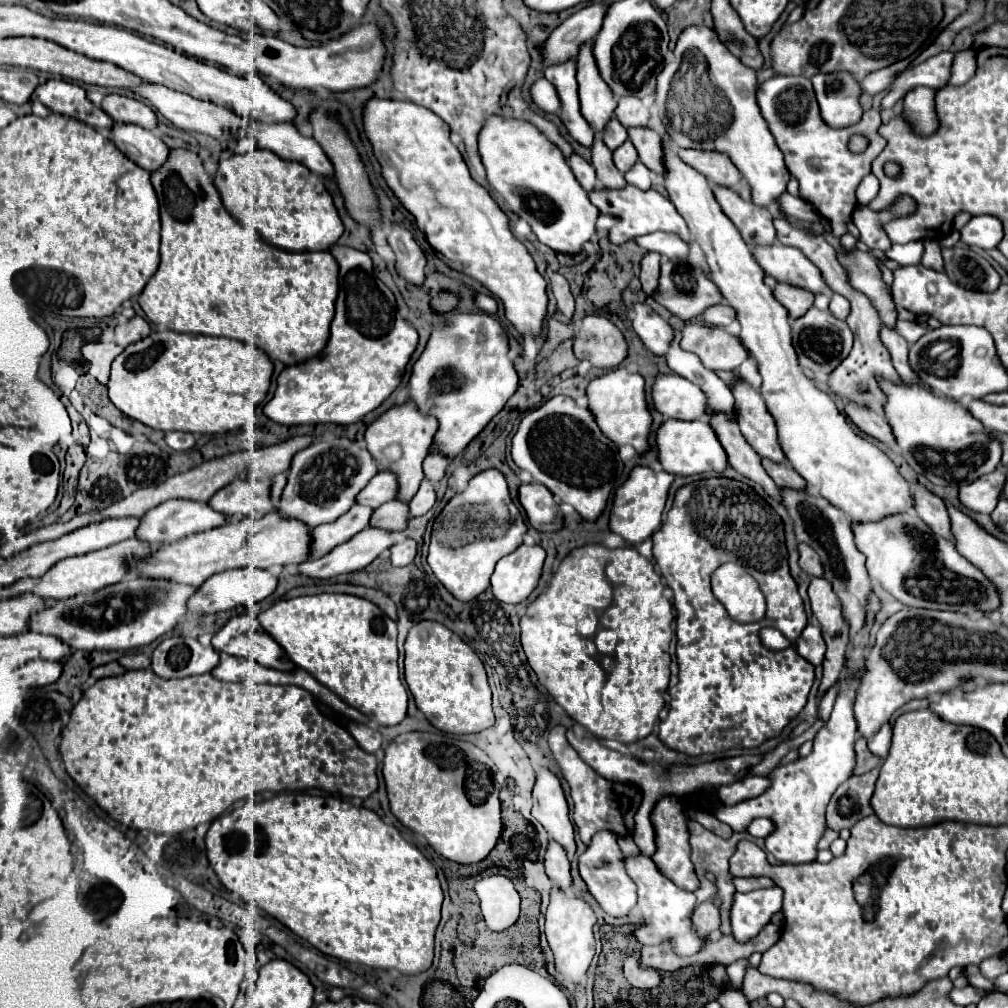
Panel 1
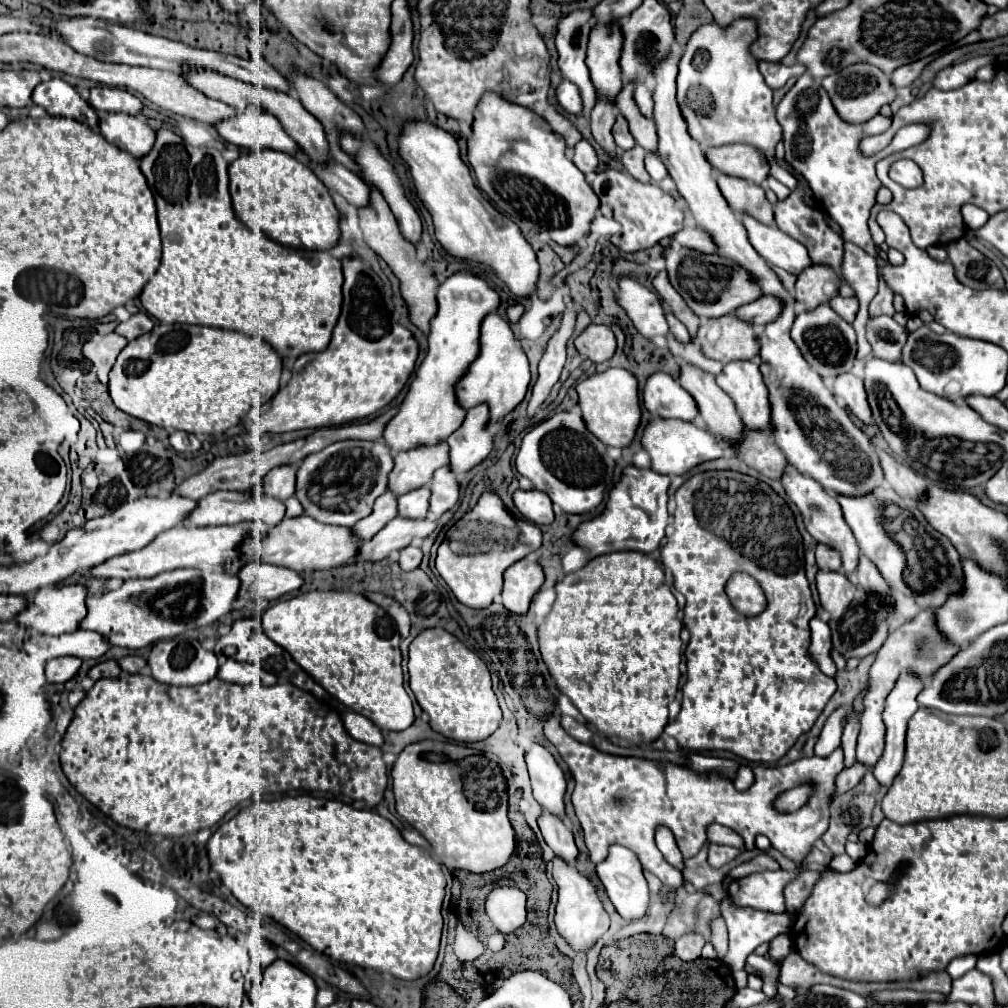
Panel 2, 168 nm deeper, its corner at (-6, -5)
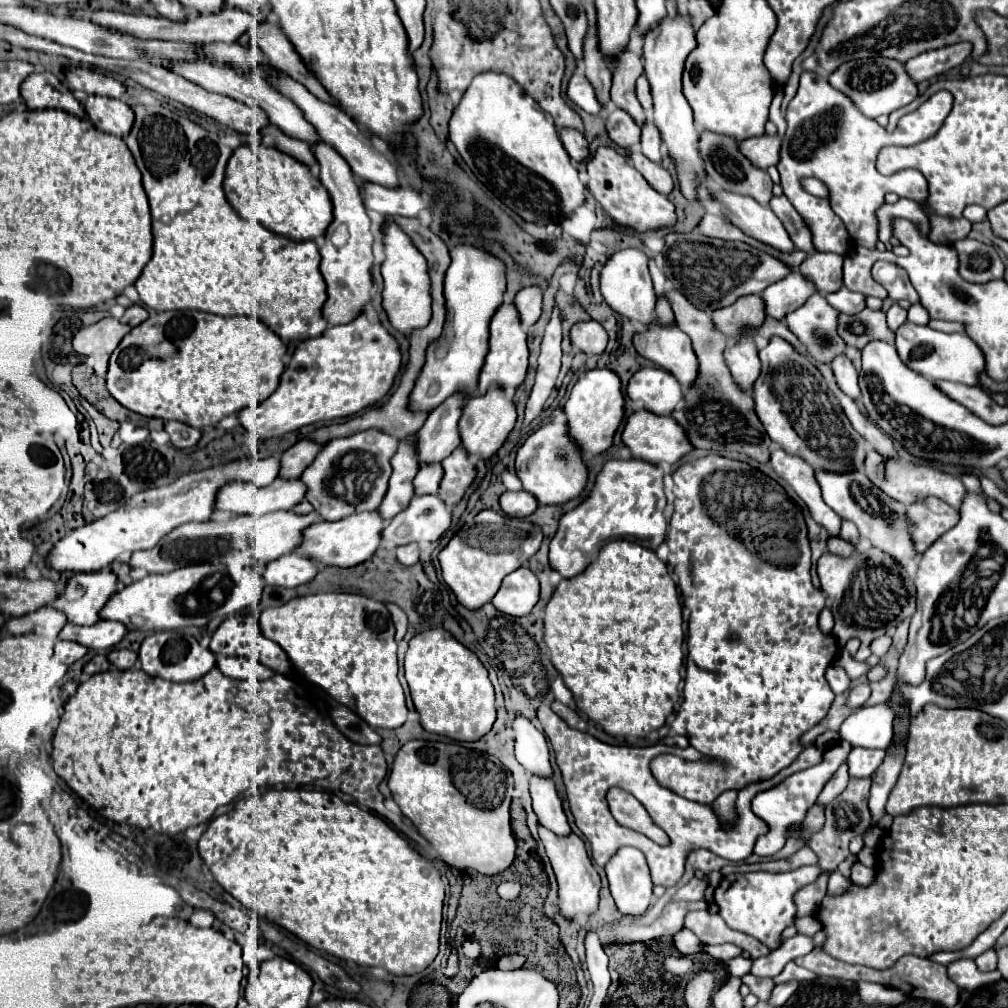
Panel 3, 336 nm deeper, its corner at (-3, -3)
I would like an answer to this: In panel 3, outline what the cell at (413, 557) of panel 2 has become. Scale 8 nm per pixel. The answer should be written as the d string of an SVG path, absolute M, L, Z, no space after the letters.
M408 543L408 545L396 547L396 557L402 565L416 565L418 563L418 553L420 553L418 543Z

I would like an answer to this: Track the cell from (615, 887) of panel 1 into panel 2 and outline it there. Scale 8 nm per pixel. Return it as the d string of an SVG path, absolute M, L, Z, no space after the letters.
M611 845L609 847L609 857L605 857L605 861L597 863L597 877L603 883L611 903L615 905L617 913L625 919L625 921L635 921L641 919L647 911L649 905L649 889L647 889L647 881L643 877L643 867L637 859L637 855L623 847L623 845Z

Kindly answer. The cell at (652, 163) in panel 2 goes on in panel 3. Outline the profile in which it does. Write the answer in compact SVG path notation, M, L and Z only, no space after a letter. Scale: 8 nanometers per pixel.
M646 121L642 125L642 143L640 143L640 149L642 149L642 153L648 159L660 163L660 159L662 159L662 137L660 137L658 127L652 121Z

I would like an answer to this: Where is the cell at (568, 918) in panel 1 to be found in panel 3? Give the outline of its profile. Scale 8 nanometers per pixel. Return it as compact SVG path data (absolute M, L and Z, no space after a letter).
M538 823L538 837L540 841L544 843L546 847L546 855L552 863L552 869L558 877L558 887L560 887L560 909L562 909L562 915L566 917L580 917L580 915L590 915L598 909L598 891L600 891L600 875L598 871L594 869L588 853L586 853L586 847L584 847L584 841L576 835L576 833L570 833L570 835L556 835L552 831L548 831L546 827L542 827Z

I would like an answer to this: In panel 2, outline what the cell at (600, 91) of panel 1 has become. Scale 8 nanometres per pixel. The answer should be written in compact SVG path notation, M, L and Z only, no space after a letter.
M619 23L595 25L589 35L587 47L587 67L597 93L603 93L607 101L615 103L615 97L623 89L619 53L621 53L621 27Z

